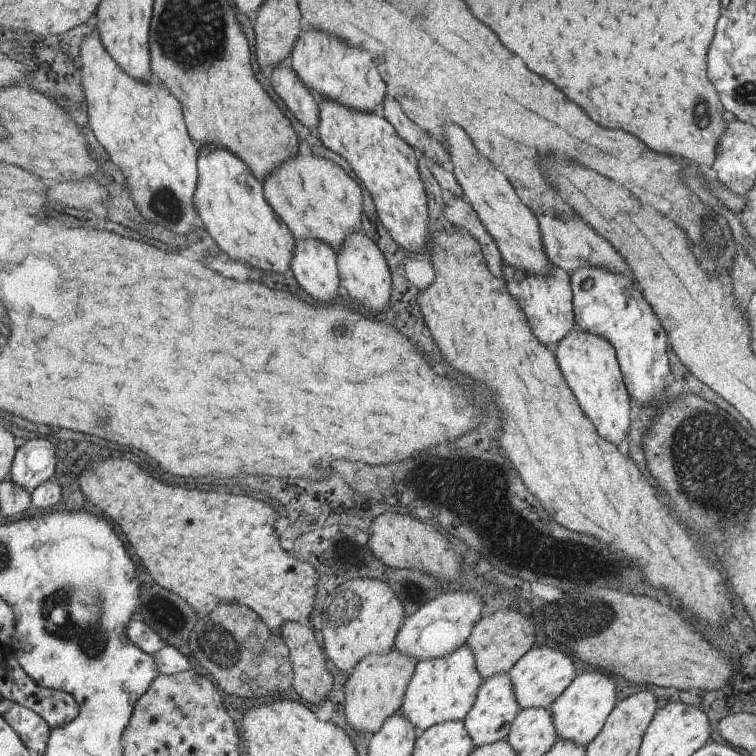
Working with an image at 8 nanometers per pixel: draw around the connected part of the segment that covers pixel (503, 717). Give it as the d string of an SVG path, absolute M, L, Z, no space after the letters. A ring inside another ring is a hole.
M497 674L484 681L481 685L477 702L464 722L465 726L467 726L467 732L471 734L471 738L473 738L473 742L475 742L475 746L481 747L506 740L512 731L513 722L515 722L517 715L519 715L521 711L521 704L517 702L511 674Z

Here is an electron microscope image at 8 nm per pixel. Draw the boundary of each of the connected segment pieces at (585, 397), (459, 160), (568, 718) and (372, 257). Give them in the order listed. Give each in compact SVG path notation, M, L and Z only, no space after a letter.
M577 326L554 349L565 380L575 392L583 412L593 420L605 440L617 446L624 444L631 428L633 400L624 380L616 348L607 338L595 336Z
M449 124L447 128L449 128L449 140L447 140L449 148L446 150L454 166L453 172L463 187L465 198L473 205L483 226L497 242L504 262L523 268L531 274L549 274L553 264L543 246L541 227L536 213L525 206L519 194L515 192L513 184L507 180L507 176L501 170L497 170L485 156L481 156L481 152L473 146L469 134L463 128L455 124Z
M598 671L579 672L573 684L550 706L559 739L585 745L593 742L605 728L618 703L615 682L609 676Z
M359 230L355 234L349 234L347 242L343 244L343 250L338 253L339 272L341 272L341 284L345 291L345 298L354 301L355 305L361 305L371 312L383 312L393 296L393 277L385 258L384 252L379 245Z

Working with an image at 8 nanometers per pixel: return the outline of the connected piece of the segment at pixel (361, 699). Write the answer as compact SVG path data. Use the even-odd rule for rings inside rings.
M392 649L387 652L387 654L369 654L365 656L363 660L354 668L352 672L349 673L345 684L345 709L343 714L346 717L346 720L350 726L353 726L353 729L361 730L363 733L371 732L375 735L385 726L385 722L388 722L391 719L393 714L401 711L403 706L406 692L408 691L409 683L415 675L416 666L419 661L413 656L405 656L401 654L399 650Z

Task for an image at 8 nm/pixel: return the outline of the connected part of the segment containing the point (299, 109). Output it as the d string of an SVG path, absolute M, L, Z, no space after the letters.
M291 59L283 60L273 70L272 86L299 122L316 131L319 127L319 101L314 92L293 70Z

